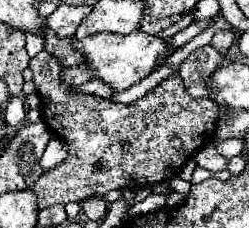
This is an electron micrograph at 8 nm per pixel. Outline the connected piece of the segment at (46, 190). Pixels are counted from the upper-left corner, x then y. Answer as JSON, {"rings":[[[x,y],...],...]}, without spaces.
{"rings":[[[42,50],[36,58],[30,60],[30,70],[34,72],[36,90],[42,96],[44,122],[56,136],[60,136],[68,144],[68,158],[62,162],[62,166],[44,172],[42,178],[34,184],[40,210],[52,204],[74,202],[74,196],[76,198],[104,196],[108,190],[124,190],[124,188],[138,188],[138,186],[150,188],[156,182],[170,180],[178,174],[178,170],[182,170],[182,166],[190,158],[194,158],[194,154],[202,146],[206,146],[214,138],[216,122],[218,122],[218,106],[214,106],[210,98],[192,98],[186,86],[182,84],[178,72],[174,72],[172,78],[152,88],[142,100],[124,106],[104,98],[96,102],[96,96],[70,94],[70,86],[62,84],[60,80],[62,64],[58,64],[58,60],[52,58],[46,50]]]}

